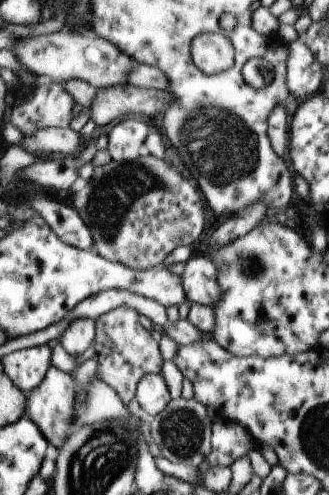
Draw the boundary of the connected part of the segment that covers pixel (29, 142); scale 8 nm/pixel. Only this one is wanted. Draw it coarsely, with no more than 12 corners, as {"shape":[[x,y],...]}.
{"shape":[[47,127],[23,146],[34,150],[73,155],[83,143],[81,133]]}

